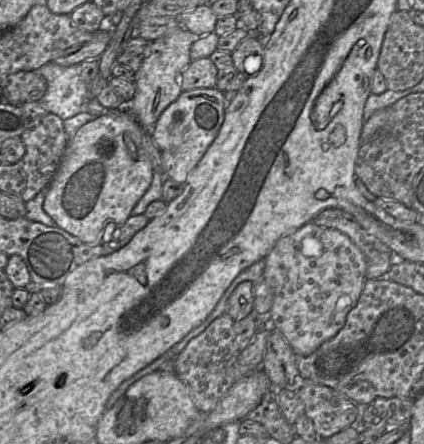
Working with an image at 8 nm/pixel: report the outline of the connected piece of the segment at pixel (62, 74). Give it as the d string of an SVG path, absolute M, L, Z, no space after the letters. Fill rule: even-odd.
M50 62L38 69L47 82L47 90L38 101L48 112L62 120L85 111L88 85L81 77L79 65L61 66Z

